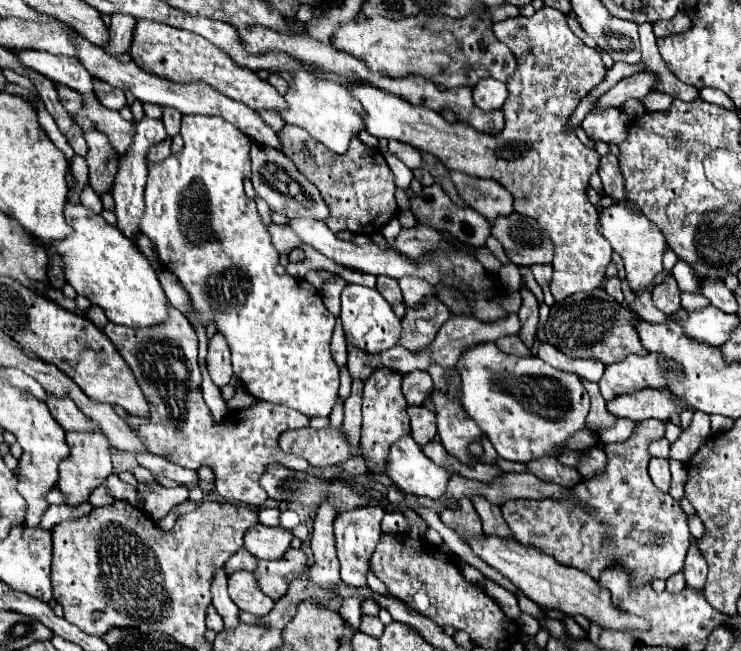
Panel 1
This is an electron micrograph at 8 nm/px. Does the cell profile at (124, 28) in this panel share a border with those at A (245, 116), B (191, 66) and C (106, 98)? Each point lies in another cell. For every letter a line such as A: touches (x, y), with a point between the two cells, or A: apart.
A: touches (107, 53)
B: touches (132, 35)
C: apart

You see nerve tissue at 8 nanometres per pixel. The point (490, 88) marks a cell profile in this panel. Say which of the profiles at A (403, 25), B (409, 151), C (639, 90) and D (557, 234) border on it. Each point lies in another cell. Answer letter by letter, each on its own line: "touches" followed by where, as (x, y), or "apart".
A: touches (490, 77)
B: apart
C: apart
D: touches (507, 96)

